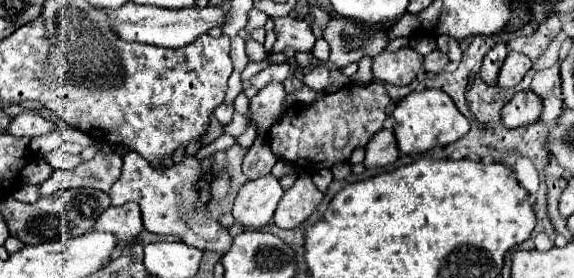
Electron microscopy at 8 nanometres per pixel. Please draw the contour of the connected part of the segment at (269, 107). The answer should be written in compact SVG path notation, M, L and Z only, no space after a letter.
M269 83L251 99L251 121L257 127L259 135L265 135L269 127L281 117L281 107L285 99L283 83Z

